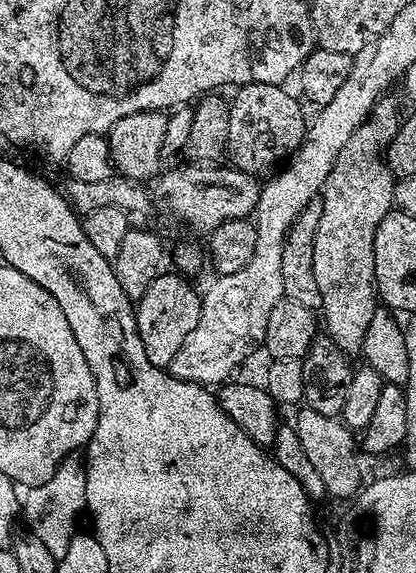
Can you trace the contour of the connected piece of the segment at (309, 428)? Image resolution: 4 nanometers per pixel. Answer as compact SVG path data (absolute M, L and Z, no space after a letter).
M361 368L354 369L354 378L352 384L348 387L348 395L344 398L344 407L340 419L320 415L320 411L312 411L302 407L297 410L297 412L299 411L298 418L292 421L294 431L299 436L300 445L303 447L305 454L308 455L309 461L316 467L321 478L324 479L324 487L331 498L334 496L353 499L358 496L364 485L362 465L358 462L360 445L356 437L350 434L350 429L362 431L366 428L369 419L375 414L384 382L382 376L375 369Z

